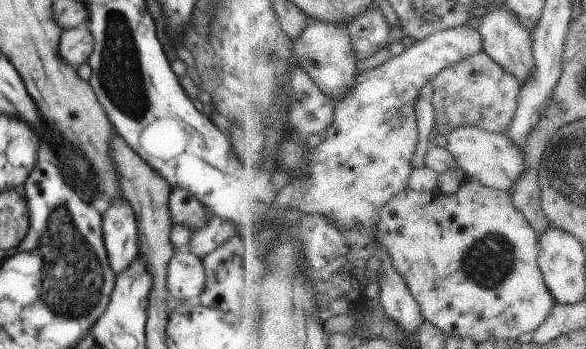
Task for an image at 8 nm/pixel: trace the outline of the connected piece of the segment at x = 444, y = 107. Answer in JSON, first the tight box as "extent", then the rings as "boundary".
{"extent":[433,50,523,139],"boundary":[[[482,50],[442,70],[433,81],[434,131],[450,139],[461,127],[480,126],[489,132],[508,134],[513,126],[523,87],[513,73],[507,72],[489,53]]]}

